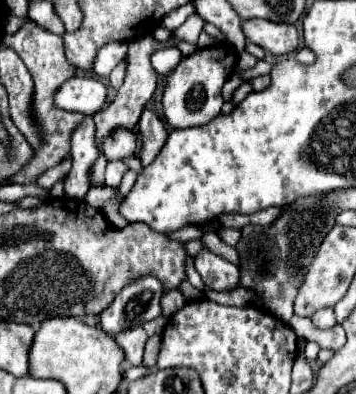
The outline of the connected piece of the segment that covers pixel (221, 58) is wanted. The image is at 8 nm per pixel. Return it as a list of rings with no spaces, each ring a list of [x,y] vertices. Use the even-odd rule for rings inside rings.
[[[227,43],[219,45],[221,47],[199,49],[197,53],[183,57],[181,63],[167,75],[163,91],[163,115],[173,129],[205,125],[221,113],[221,107],[225,103],[221,97],[221,87],[227,77],[235,71],[237,55],[235,51],[231,51],[231,47],[227,47]]]

